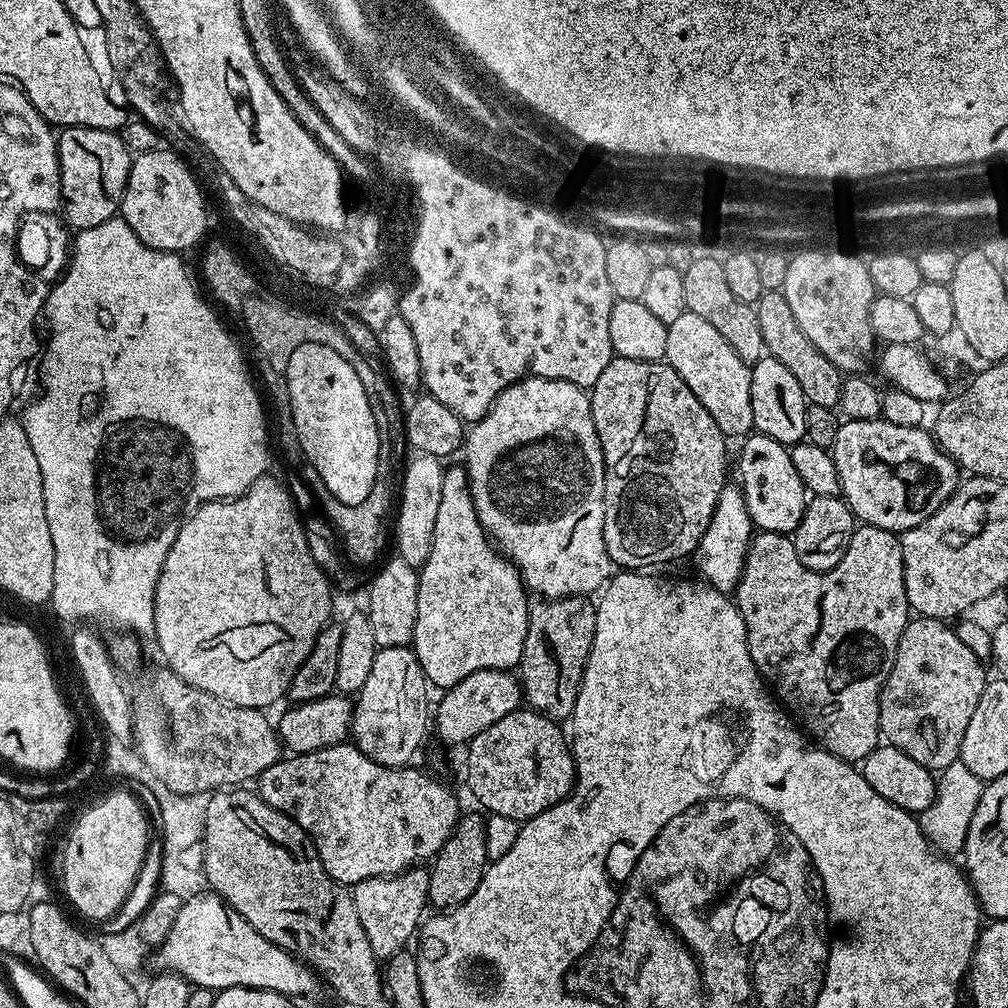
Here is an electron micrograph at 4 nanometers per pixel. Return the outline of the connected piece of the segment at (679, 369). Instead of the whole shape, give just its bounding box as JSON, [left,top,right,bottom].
[664,311,753,438]

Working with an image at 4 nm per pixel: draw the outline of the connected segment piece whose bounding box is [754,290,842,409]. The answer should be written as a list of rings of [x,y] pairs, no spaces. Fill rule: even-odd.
[[[764,291],[754,307],[758,327],[762,330],[765,353],[782,362],[782,366],[786,366],[786,370],[794,374],[794,379],[797,380],[798,386],[802,386],[802,394],[809,405],[835,409],[840,399],[842,373],[834,366],[834,362],[830,362],[830,358],[826,358],[826,354],[822,354],[822,350],[814,346],[814,342],[810,342],[810,338],[806,338],[806,334],[802,334],[802,326],[794,322],[794,314],[786,302],[783,291]]]

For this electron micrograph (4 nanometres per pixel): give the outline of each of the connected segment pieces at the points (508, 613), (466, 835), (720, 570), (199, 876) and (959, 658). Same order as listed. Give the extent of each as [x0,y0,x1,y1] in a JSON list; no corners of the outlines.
[[410,467,530,690],[428,811,490,910],[694,483,754,594],[154,785,207,900],[880,616,986,770]]

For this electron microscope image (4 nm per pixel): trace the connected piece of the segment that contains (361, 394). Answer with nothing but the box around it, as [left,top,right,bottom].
[286,344,380,506]

